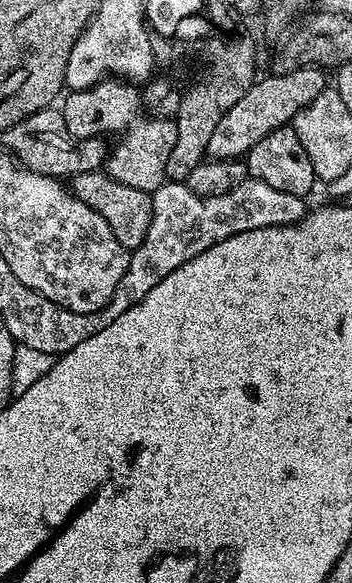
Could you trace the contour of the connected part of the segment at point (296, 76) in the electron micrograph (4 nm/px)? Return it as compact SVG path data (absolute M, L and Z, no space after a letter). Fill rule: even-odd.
M304 65L295 71L286 71L284 75L271 73L268 79L260 78L256 81L245 93L245 97L241 97L241 101L237 101L237 105L233 105L225 117L221 117L217 129L213 129L207 155L212 159L239 159L246 156L247 150L257 145L261 137L269 137L273 129L288 126L295 115L301 113L301 109L305 109L313 97L317 97L317 93L328 90L328 76L326 79L318 70L322 71L318 66Z

